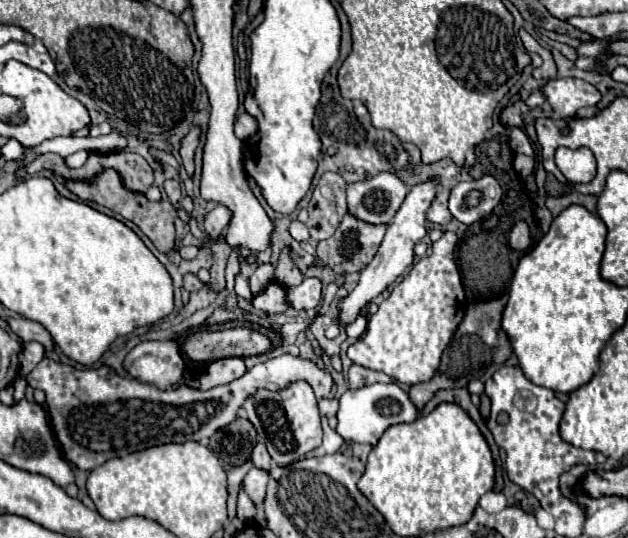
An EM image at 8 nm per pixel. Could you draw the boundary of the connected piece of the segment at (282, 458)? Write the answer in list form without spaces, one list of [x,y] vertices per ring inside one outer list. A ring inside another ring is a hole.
[[[294,381],[292,385],[288,385],[288,389],[282,391],[258,389],[252,397],[248,397],[248,401],[244,401],[242,409],[246,411],[248,421],[252,421],[258,433],[258,441],[266,445],[272,461],[280,467],[304,459],[306,453],[320,447],[322,443],[318,401],[306,381]]]

